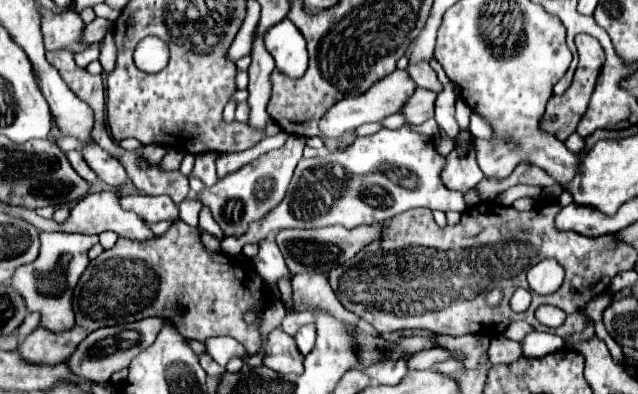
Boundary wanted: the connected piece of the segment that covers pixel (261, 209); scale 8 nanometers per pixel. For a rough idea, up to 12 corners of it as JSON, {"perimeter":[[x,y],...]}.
{"perimeter":[[305,138],[259,156],[199,198],[225,238],[283,200]]}

